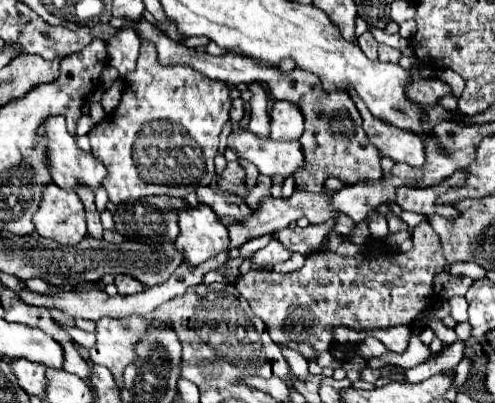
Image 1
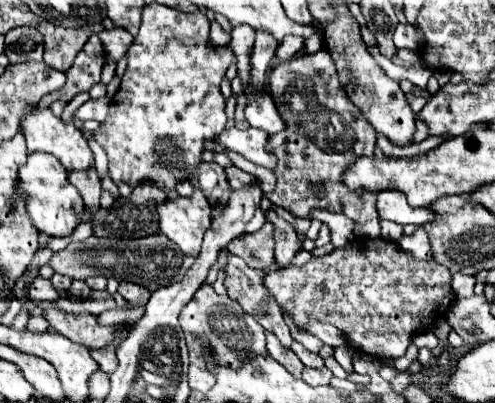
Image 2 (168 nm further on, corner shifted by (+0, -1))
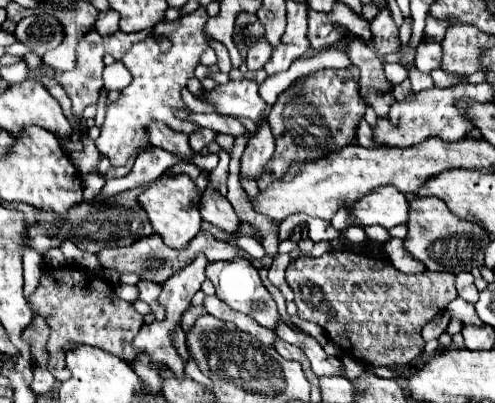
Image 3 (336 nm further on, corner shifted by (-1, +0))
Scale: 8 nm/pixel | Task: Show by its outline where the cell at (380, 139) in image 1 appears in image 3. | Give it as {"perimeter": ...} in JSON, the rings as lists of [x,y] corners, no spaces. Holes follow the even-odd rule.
{"perimeter":[[[349,37],[347,55],[351,63],[361,71],[359,89],[365,103],[371,105],[379,117],[389,117],[389,107],[395,103],[395,97],[393,85],[383,73],[383,59],[379,59],[371,45],[361,43],[357,37]]]}

